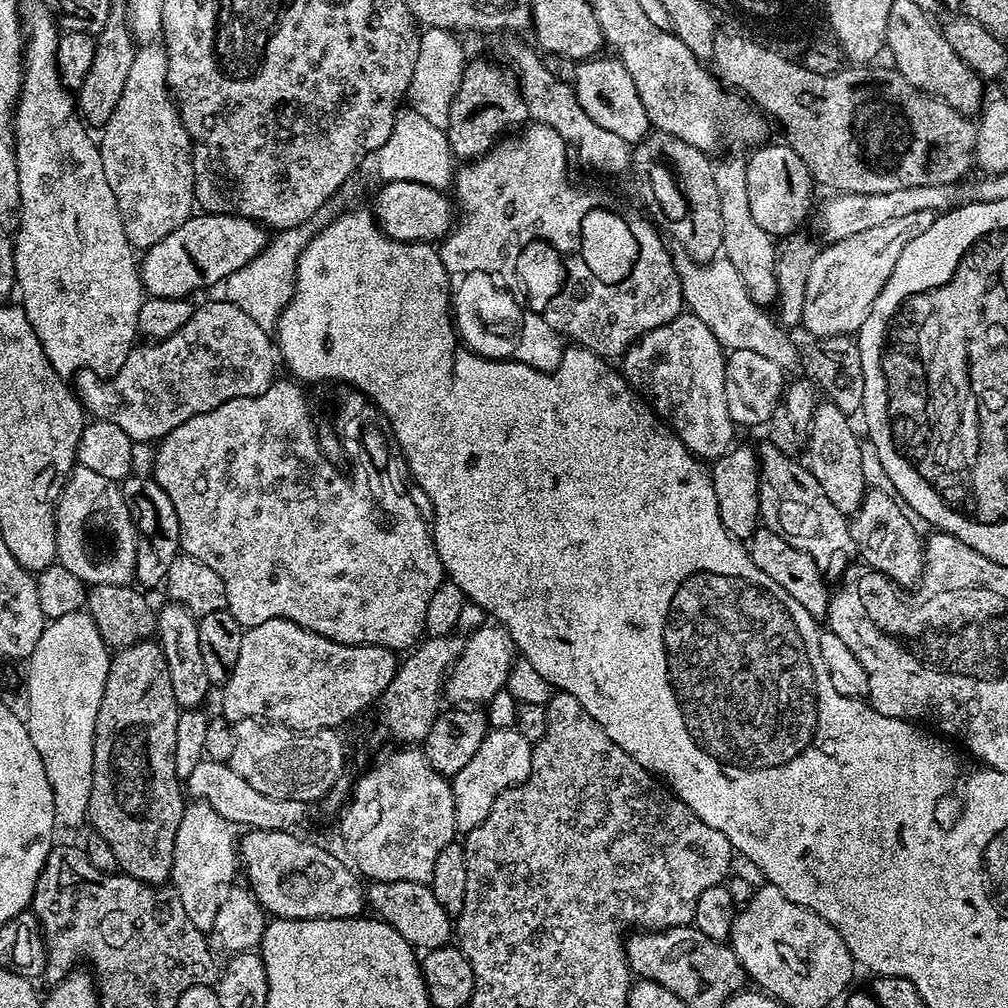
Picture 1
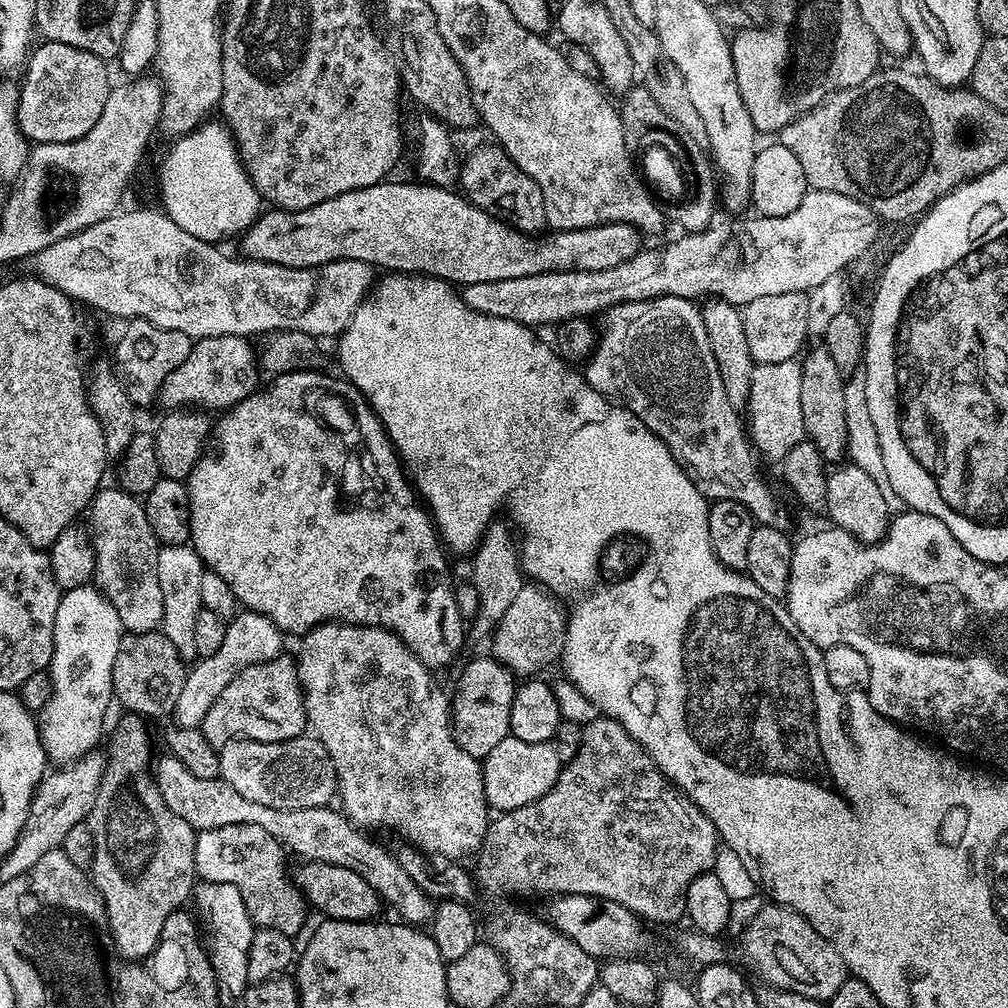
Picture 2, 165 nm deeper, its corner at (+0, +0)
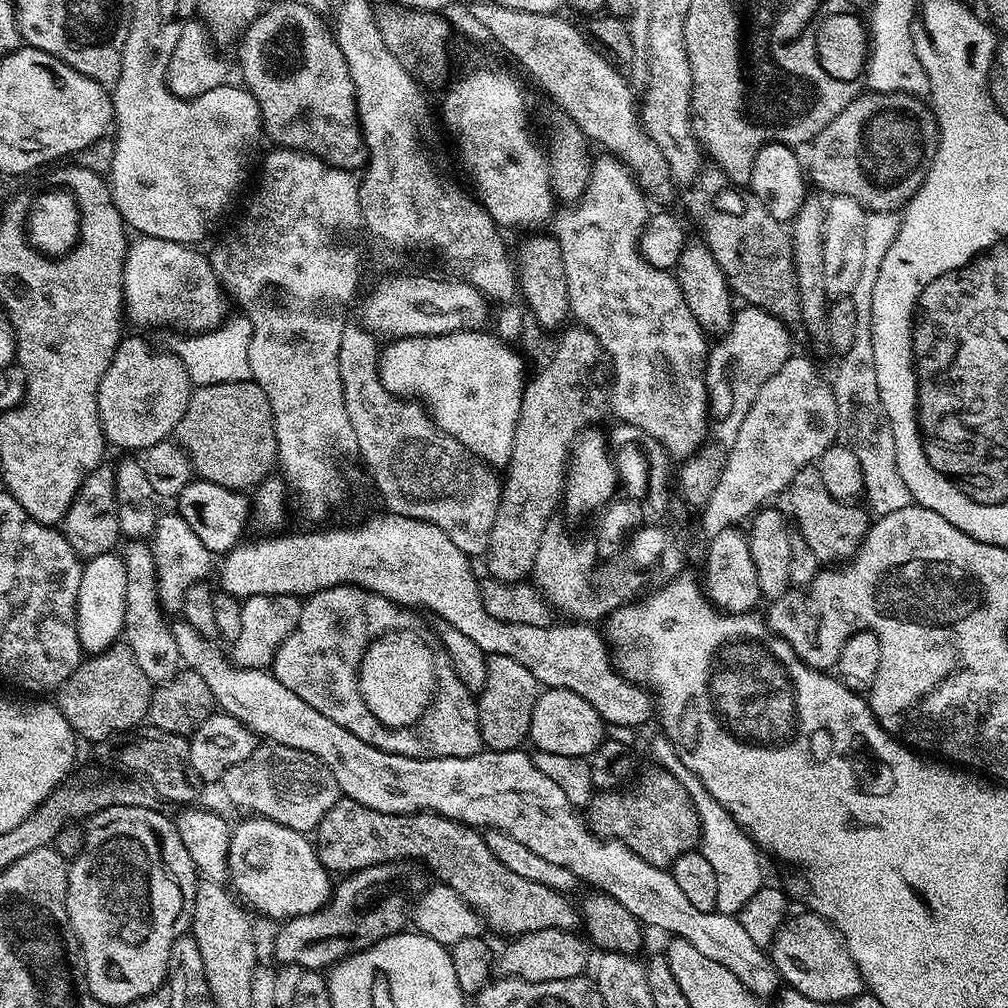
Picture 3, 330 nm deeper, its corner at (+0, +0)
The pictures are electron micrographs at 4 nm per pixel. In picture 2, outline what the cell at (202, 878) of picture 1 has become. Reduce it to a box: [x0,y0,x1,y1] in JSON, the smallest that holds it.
[194,882,254,1001]

